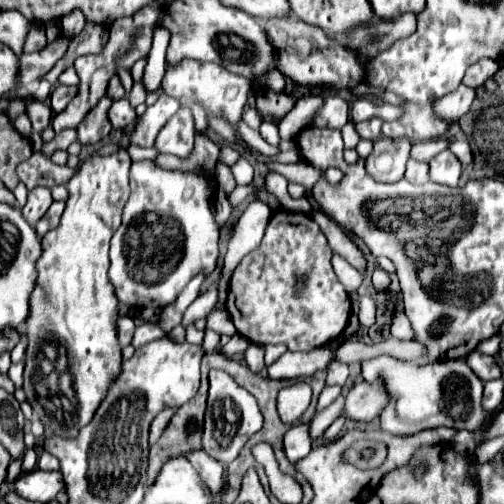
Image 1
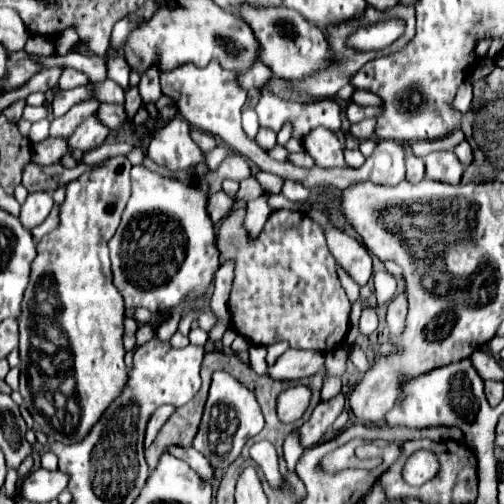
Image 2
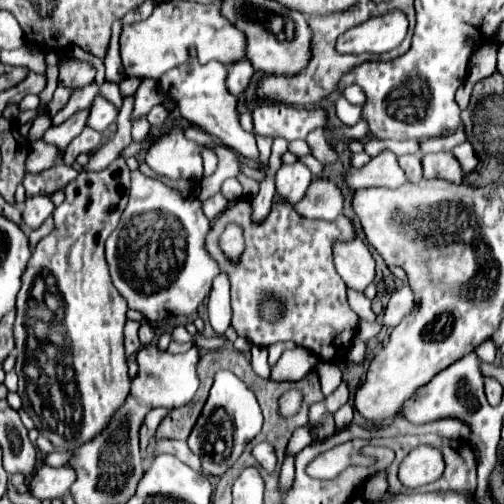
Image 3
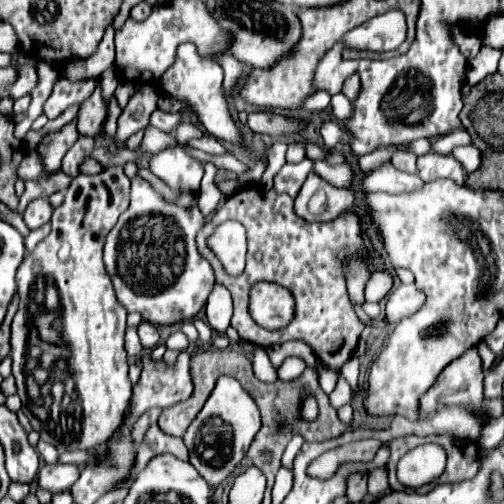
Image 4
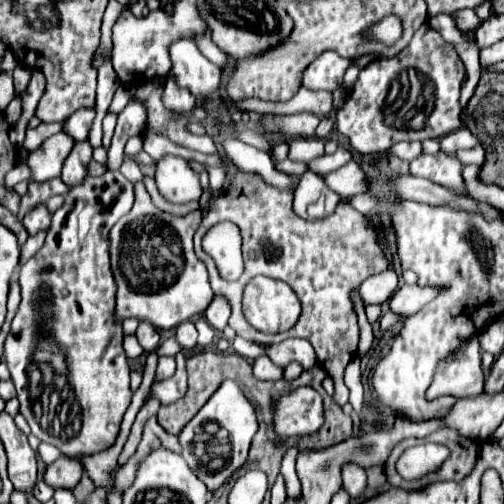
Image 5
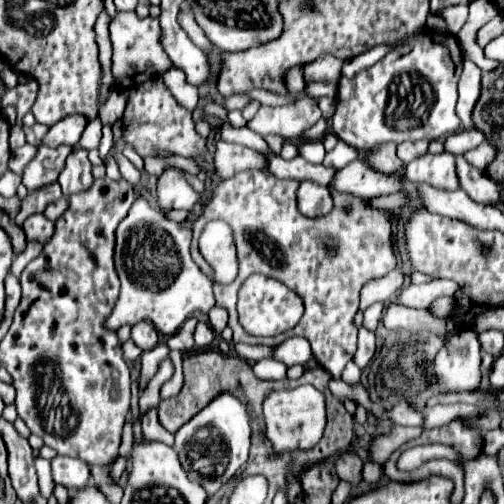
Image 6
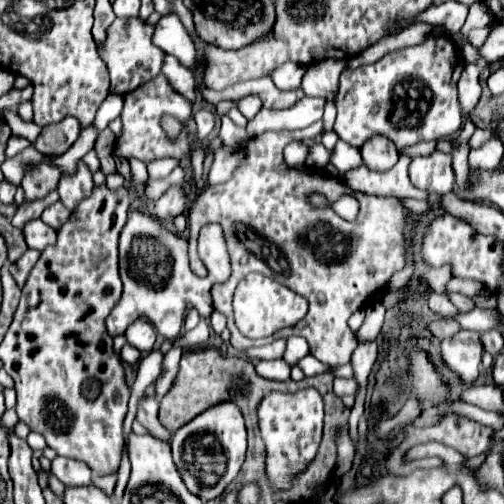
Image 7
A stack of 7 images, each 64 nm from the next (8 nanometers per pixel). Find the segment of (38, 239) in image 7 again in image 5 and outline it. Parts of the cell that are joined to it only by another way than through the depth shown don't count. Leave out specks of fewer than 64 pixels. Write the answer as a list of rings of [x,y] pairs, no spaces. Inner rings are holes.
[[[44,204],[36,206],[24,216],[22,224],[24,224],[24,228],[28,230],[30,236],[34,236],[38,232],[48,232],[48,228],[50,228],[50,212],[46,210]]]

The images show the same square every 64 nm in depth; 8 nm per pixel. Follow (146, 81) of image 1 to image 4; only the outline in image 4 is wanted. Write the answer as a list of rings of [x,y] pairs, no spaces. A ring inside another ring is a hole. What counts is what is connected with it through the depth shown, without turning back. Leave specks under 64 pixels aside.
[[[148,84],[140,86],[140,90],[130,98],[128,106],[122,110],[118,118],[118,130],[114,136],[114,144],[122,146],[126,144],[128,136],[144,130],[150,124],[150,114],[156,110],[158,92]]]

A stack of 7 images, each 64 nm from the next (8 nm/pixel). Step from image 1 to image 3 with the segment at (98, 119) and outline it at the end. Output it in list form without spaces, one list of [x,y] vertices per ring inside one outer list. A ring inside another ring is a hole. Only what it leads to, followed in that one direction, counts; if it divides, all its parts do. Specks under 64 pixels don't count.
[[[84,128],[84,132],[82,132],[78,138],[74,138],[72,144],[68,146],[62,162],[64,162],[66,166],[72,166],[72,164],[76,162],[76,156],[78,156],[78,154],[84,154],[84,152],[88,154],[90,150],[96,150],[96,148],[100,146],[100,142],[102,142],[102,134],[100,134],[100,132],[94,132],[94,130],[90,130],[90,128]]]

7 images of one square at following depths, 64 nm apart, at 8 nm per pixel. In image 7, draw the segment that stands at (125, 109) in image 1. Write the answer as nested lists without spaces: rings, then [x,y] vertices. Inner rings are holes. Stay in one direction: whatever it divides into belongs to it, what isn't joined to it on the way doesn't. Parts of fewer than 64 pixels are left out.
[[[66,116],[62,122],[46,126],[42,134],[36,138],[34,148],[42,154],[62,154],[62,150],[70,148],[76,138],[78,138],[78,120]]]

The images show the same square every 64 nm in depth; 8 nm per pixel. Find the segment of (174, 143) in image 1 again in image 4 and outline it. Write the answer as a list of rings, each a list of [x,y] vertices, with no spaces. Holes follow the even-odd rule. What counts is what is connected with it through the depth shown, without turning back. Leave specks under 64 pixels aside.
[[[166,148],[150,158],[150,170],[172,190],[198,194],[202,180],[202,166],[190,158],[182,148]]]

